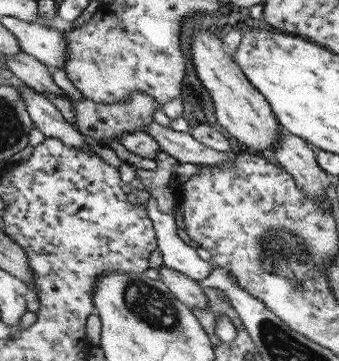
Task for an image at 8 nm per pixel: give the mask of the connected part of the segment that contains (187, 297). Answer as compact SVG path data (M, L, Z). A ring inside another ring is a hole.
M164 264L160 265L157 270L162 283L165 283L166 287L169 287L173 295L182 303L185 303L191 309L202 308L205 310L207 308L208 298L198 280L190 278L185 273L170 269Z

